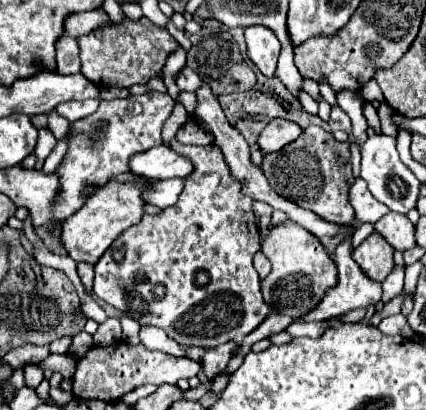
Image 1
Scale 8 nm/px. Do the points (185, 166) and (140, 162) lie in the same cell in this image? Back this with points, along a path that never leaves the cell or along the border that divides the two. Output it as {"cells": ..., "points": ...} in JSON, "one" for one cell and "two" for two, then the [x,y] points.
{"cells":"one","points":[[163,170]]}

